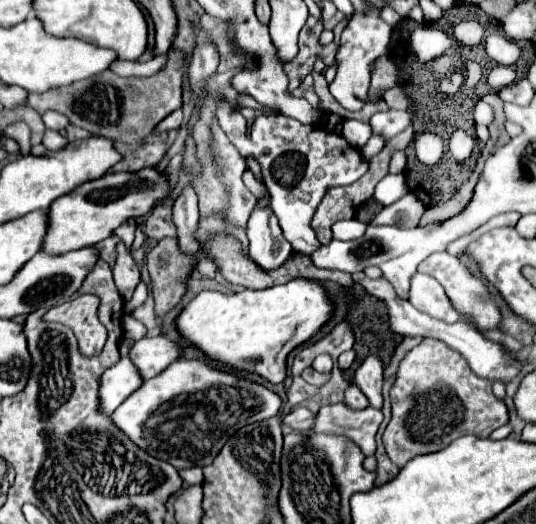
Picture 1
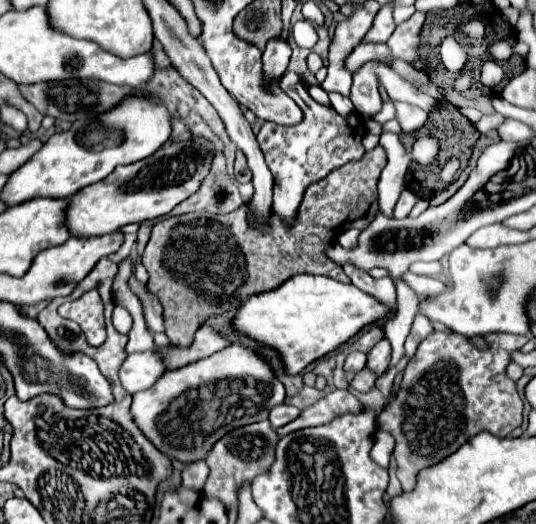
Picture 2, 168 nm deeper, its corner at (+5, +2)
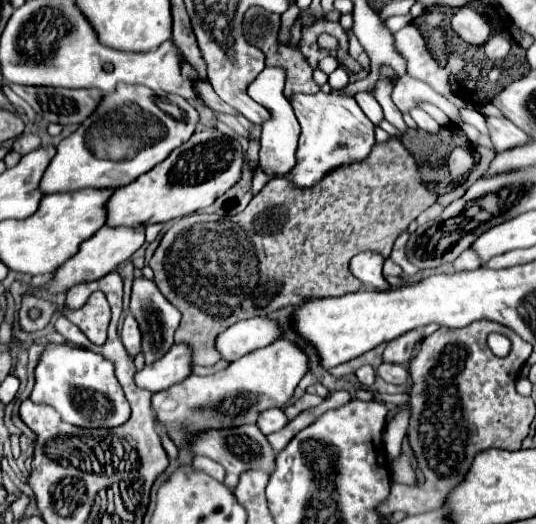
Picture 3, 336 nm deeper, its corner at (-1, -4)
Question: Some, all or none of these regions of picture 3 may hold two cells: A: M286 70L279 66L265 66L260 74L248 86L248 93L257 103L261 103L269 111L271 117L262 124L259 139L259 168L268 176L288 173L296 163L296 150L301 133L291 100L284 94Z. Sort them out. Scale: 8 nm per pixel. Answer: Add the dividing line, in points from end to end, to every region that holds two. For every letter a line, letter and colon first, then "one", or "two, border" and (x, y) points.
A: one

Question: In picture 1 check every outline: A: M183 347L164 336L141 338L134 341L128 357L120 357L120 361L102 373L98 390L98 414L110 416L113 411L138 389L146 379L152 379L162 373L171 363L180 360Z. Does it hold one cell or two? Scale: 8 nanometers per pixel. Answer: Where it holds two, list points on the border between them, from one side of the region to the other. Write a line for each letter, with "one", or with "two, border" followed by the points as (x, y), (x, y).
A: two, border (128, 357), (137, 369), (138, 375), (144, 381)

